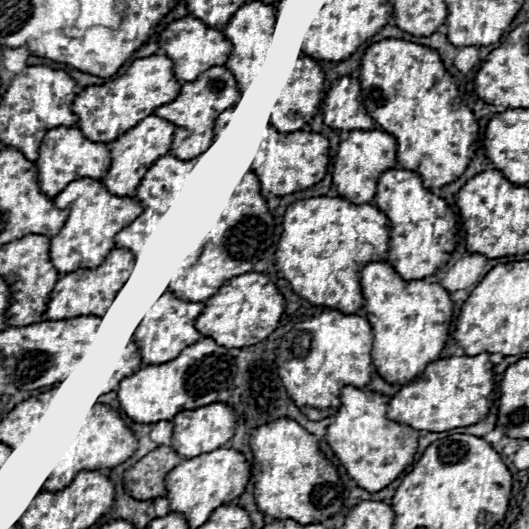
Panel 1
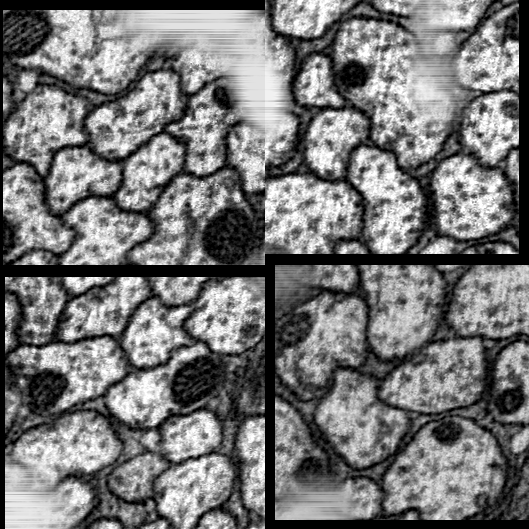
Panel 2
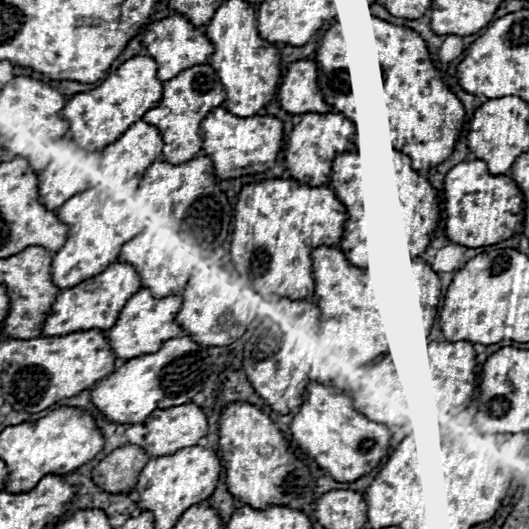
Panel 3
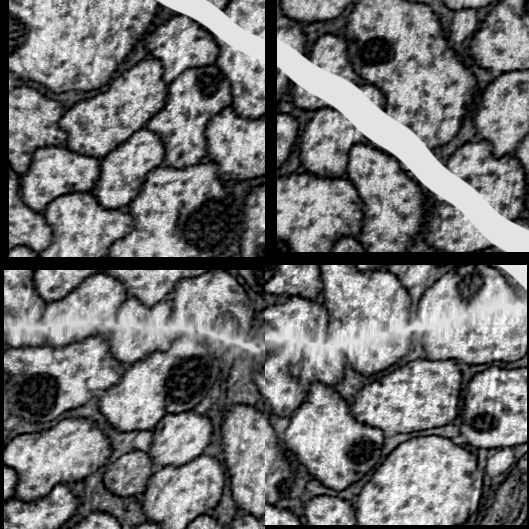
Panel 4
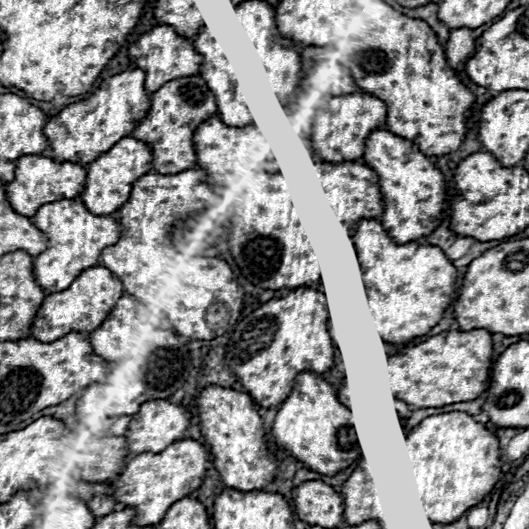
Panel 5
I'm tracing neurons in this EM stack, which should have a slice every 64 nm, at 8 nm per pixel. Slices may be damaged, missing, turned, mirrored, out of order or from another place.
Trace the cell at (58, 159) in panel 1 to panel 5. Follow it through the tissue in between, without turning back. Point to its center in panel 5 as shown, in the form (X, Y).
(40, 181)

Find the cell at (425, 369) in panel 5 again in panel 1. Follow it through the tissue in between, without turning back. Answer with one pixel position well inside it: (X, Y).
(457, 392)

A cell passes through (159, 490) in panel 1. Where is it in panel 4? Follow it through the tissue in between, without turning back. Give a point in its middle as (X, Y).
(128, 476)

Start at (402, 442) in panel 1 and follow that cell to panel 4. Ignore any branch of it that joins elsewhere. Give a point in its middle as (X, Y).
(333, 447)

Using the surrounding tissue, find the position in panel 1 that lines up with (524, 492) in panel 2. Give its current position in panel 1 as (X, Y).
(525, 508)

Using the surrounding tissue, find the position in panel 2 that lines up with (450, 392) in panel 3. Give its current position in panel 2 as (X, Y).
(456, 387)

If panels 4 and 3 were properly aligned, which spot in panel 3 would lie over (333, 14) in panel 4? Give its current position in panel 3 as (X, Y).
(300, 37)

